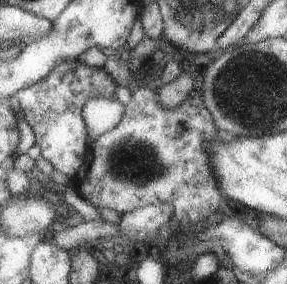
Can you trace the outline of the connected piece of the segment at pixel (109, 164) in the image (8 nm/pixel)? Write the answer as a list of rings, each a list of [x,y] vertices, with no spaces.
[[[136,87],[133,90],[131,102],[126,105],[123,122],[115,130],[101,136],[99,140],[90,142],[92,149],[89,164],[79,172],[74,184],[79,196],[85,202],[96,208],[115,210],[121,216],[143,206],[171,202],[176,210],[169,225],[170,232],[173,234],[183,230],[183,226],[195,225],[215,214],[225,202],[226,194],[219,186],[219,178],[213,168],[213,156],[209,152],[209,146],[215,142],[221,142],[222,137],[224,134],[218,128],[205,102],[205,96],[200,90],[190,95],[181,106],[167,110],[161,104],[159,92],[148,87]]]

